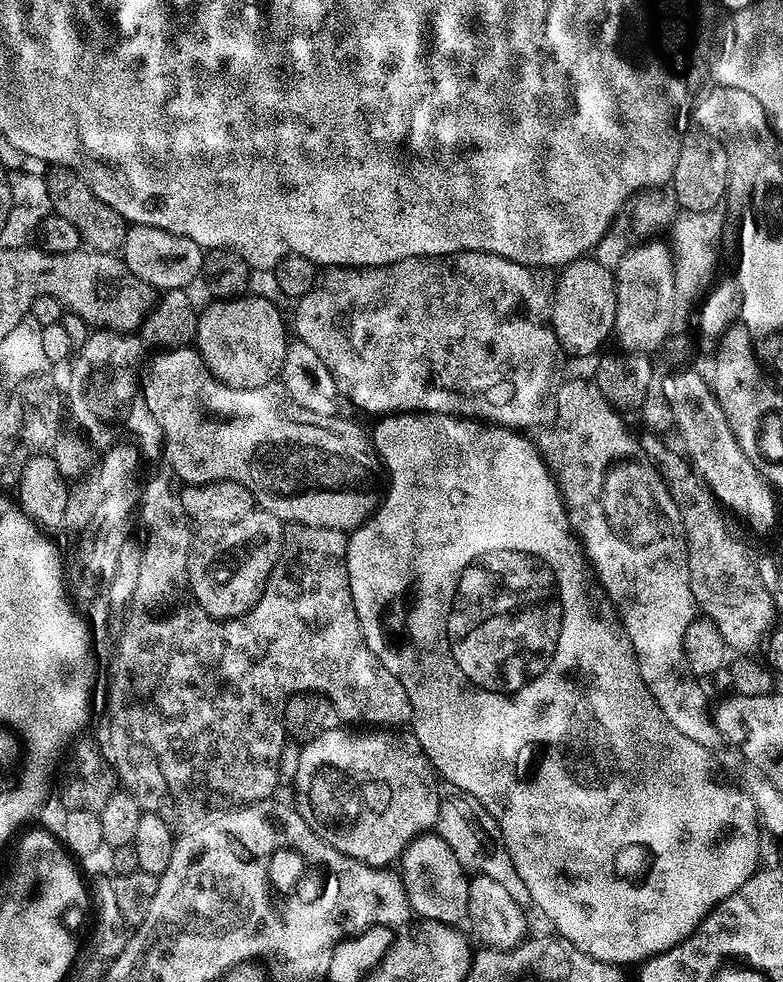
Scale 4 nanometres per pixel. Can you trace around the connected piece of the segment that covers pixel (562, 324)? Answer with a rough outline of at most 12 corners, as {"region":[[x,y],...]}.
{"region":[[595,258],[563,265],[552,329],[595,357],[615,326],[616,277]]}

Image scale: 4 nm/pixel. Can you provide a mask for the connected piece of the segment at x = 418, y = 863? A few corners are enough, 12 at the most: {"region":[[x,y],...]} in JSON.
{"region":[[440,836],[410,841],[398,875],[421,921],[467,921],[470,876]]}

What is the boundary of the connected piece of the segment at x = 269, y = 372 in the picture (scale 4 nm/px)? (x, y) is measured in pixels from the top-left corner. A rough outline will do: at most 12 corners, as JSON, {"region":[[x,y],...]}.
{"region":[[253,294],[211,301],[194,347],[226,386],[279,377],[290,328]]}

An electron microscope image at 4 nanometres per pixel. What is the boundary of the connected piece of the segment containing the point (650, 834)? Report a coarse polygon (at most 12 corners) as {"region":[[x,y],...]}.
{"region":[[371,429],[411,735],[555,935],[667,951],[760,860],[535,439]]}

